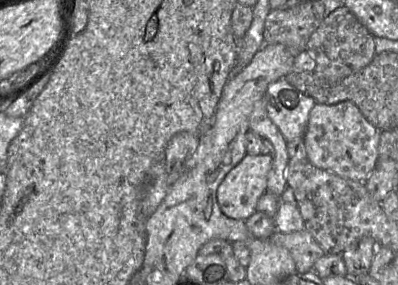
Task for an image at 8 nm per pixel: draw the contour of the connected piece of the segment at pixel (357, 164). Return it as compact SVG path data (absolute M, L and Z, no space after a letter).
M348 101L333 105L316 103L309 113L303 139L311 164L345 179L364 183L379 161L380 131Z

